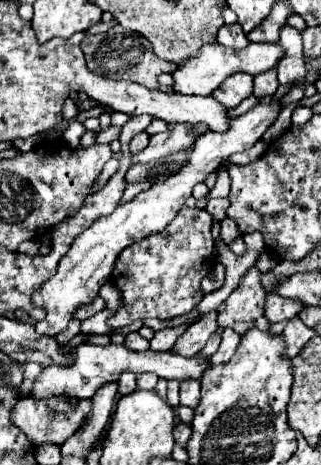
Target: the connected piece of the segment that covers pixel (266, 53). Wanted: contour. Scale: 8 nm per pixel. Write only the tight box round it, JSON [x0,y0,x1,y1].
[172,43,282,95]

